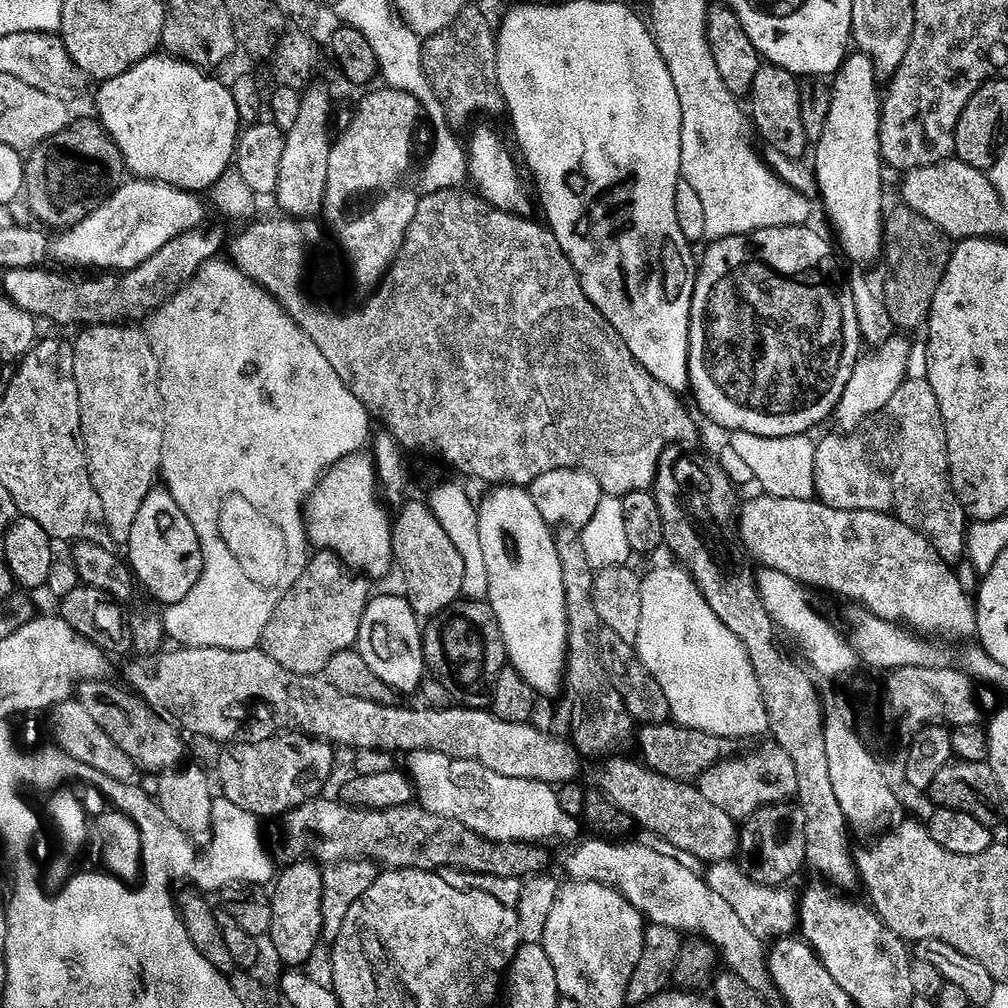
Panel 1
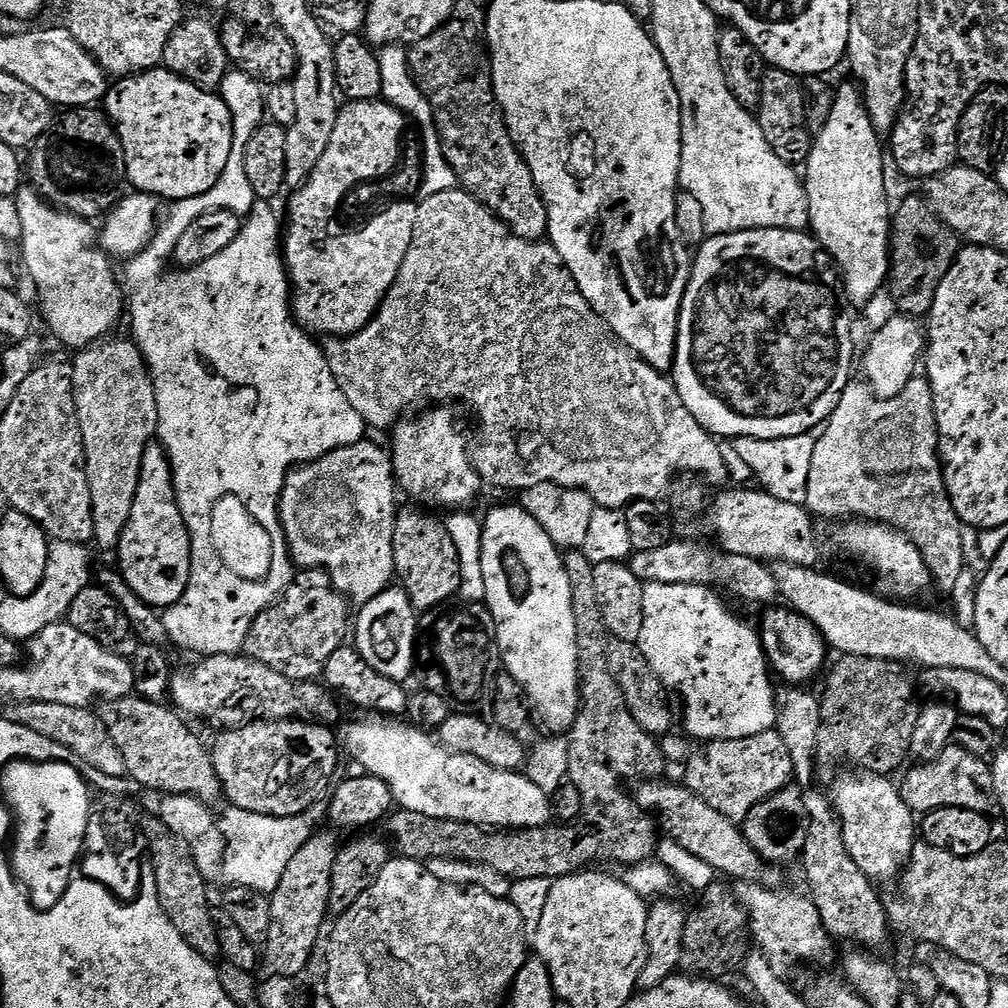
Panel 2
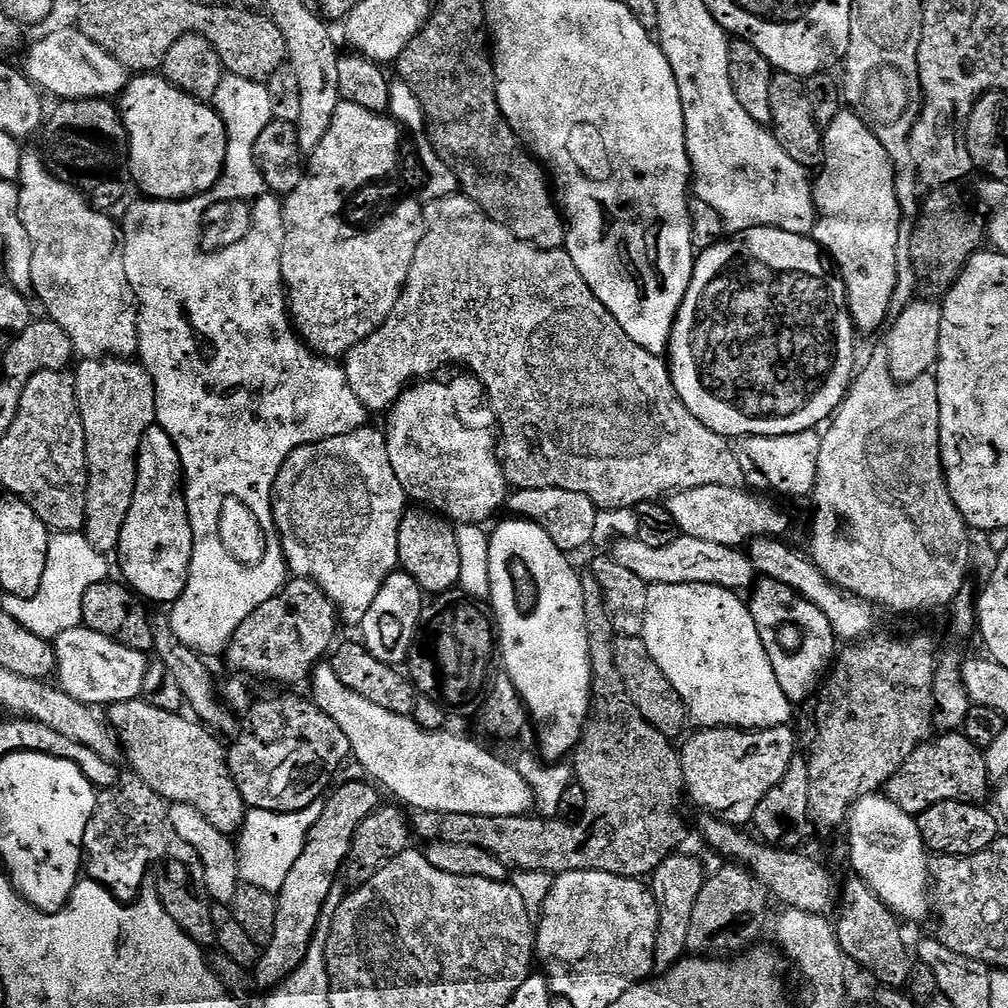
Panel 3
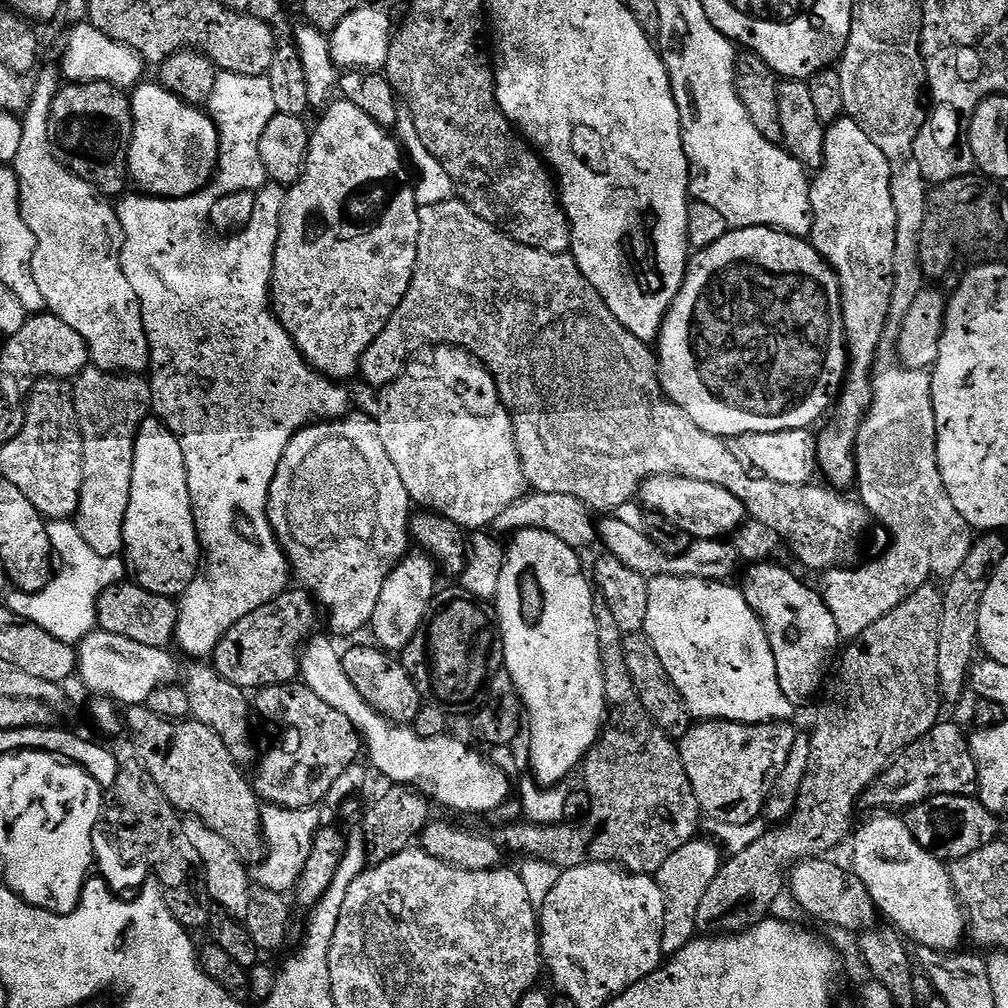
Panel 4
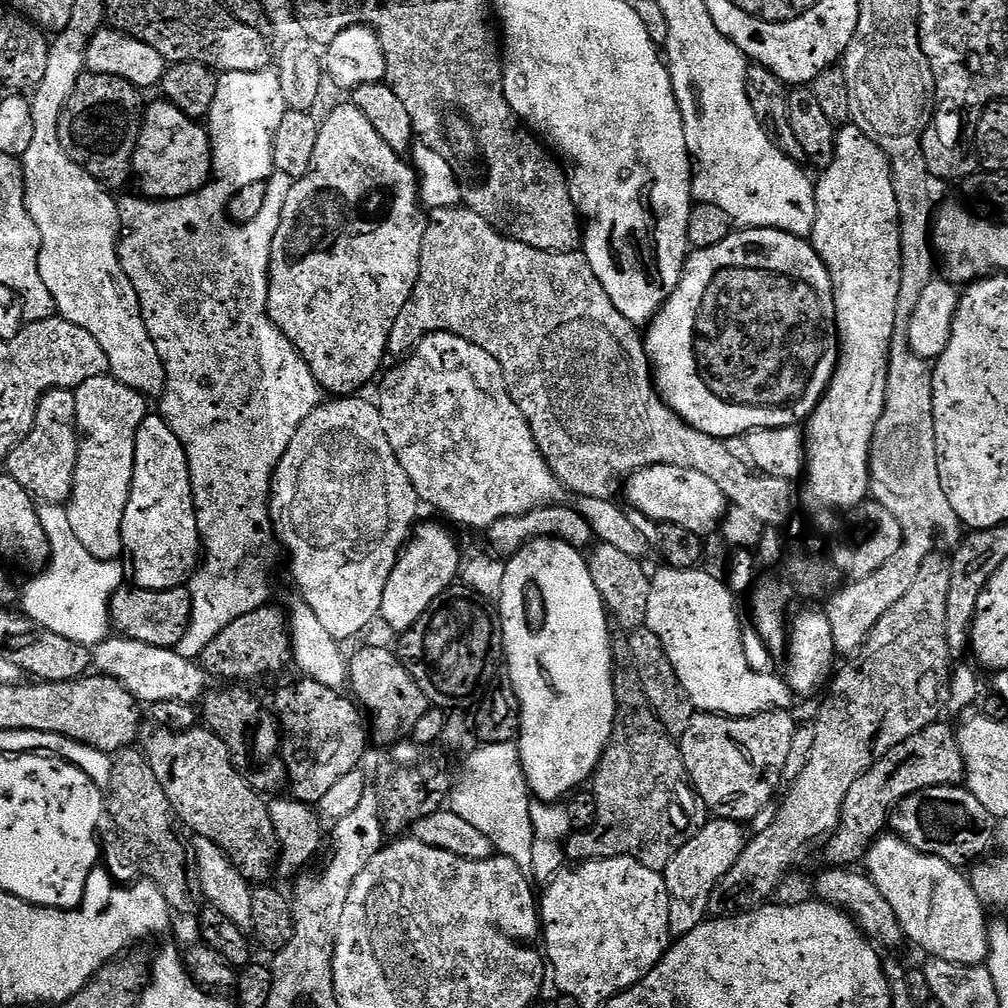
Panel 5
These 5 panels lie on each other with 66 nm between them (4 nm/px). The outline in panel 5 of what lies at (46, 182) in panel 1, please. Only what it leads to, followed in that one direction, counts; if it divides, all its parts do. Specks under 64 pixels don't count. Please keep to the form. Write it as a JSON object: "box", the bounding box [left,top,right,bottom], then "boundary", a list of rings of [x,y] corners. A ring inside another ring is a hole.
{"box":[58,72,146,190],"boundary":[[[88,72],[74,86],[58,122],[58,138],[64,153],[109,190],[122,187],[133,175],[132,156],[146,111],[146,100],[140,96],[141,89],[122,78]]]}

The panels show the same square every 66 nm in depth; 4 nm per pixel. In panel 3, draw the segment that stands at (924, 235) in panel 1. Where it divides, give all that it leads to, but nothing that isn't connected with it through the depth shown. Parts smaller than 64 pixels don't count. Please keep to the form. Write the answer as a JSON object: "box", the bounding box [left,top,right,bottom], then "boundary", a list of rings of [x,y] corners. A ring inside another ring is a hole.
{"box":[910,190,986,298],"boundary":[[[932,190],[923,197],[922,211],[915,221],[910,238],[910,258],[916,275],[916,291],[924,298],[940,298],[960,277],[960,272],[970,262],[975,252],[981,251],[986,244],[986,228],[972,216],[960,209],[960,200],[952,190]]]}

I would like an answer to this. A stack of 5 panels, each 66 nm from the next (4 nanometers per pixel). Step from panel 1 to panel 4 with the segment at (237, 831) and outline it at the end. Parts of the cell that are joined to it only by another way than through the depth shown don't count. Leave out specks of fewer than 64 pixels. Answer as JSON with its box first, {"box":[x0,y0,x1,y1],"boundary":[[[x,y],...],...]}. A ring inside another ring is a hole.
{"box":[254,804,322,894],"boundary":[[[276,804],[261,807],[260,822],[263,828],[266,855],[256,864],[261,863],[256,868],[256,874],[254,870],[254,880],[259,887],[285,894],[291,893],[295,889],[299,876],[306,865],[306,860],[310,857],[316,833],[322,827],[320,811],[319,807],[280,808]]]}

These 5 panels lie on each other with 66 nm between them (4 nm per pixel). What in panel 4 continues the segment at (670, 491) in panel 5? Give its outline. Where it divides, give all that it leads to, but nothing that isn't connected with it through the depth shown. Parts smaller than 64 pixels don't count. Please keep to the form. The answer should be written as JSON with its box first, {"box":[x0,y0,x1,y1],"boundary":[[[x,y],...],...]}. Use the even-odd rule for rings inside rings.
{"box":[638,476,746,540],"boundary":[[[652,476],[640,487],[638,500],[649,513],[674,522],[674,526],[681,528],[687,536],[698,540],[731,537],[746,520],[742,502],[738,502],[730,490],[722,490],[722,486],[692,478]]]}

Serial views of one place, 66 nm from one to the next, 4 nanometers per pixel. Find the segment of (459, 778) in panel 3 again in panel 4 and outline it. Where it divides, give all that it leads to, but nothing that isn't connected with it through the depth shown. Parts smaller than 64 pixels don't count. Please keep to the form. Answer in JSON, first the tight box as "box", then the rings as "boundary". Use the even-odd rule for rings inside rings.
{"box":[300,634,509,812],"boundary":[[[316,634],[307,641],[300,658],[300,676],[326,706],[346,714],[356,727],[359,739],[368,743],[368,756],[382,775],[396,786],[415,786],[429,801],[453,808],[456,812],[492,812],[508,800],[509,773],[501,771],[487,755],[471,752],[452,734],[424,738],[411,727],[393,724],[375,712],[368,700],[358,694],[354,682],[346,678],[341,649],[331,644],[327,635]]]}

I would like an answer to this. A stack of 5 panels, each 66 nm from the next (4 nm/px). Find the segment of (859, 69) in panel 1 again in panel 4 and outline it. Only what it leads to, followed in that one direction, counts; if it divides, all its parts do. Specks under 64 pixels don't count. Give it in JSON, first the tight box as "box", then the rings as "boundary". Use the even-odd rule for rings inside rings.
{"box":[810,118,896,490],"boundary":[[[847,118],[835,120],[832,124],[827,125],[824,133],[824,165],[815,173],[814,179],[810,184],[810,202],[812,203],[812,234],[810,243],[815,248],[818,255],[827,260],[832,271],[836,274],[836,279],[840,282],[840,309],[842,310],[842,318],[844,319],[844,339],[848,341],[848,370],[842,385],[842,391],[838,397],[838,407],[835,409],[836,417],[828,424],[828,429],[824,433],[819,433],[816,442],[816,462],[819,471],[824,472],[823,479],[827,481],[833,489],[848,490],[844,488],[852,488],[856,482],[856,432],[860,428],[860,423],[864,421],[864,417],[868,414],[868,407],[872,405],[872,377],[876,366],[876,356],[878,354],[878,346],[882,342],[882,334],[886,330],[886,318],[890,314],[890,294],[894,286],[894,238],[896,237],[896,215],[894,214],[894,198],[890,198],[890,162],[886,158],[886,154],[882,154],[882,150],[878,150],[878,146],[874,146],[874,142],[870,142],[870,134],[866,134],[866,130],[862,130],[862,126],[858,126],[858,122]]]}

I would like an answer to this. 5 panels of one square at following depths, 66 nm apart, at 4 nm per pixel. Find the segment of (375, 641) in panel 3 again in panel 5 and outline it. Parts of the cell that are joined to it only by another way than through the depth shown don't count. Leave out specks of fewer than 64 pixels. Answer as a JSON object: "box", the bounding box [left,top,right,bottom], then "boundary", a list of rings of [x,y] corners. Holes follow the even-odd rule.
{"box":[379,523,462,634],"boundary":[[[417,523],[403,552],[396,559],[390,582],[386,582],[379,619],[385,620],[396,634],[410,631],[418,618],[422,618],[422,614],[426,614],[426,610],[451,589],[448,587],[455,580],[457,583],[461,572],[462,559],[460,560],[460,548],[456,545],[455,538],[440,524]]]}

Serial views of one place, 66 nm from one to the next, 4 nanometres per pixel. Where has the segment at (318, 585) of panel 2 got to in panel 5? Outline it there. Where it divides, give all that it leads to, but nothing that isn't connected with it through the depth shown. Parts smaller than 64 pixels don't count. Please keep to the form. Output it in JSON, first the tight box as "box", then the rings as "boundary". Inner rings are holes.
{"box":[199,606,292,680],"boundary":[[[265,606],[250,614],[242,614],[206,650],[202,650],[199,665],[209,677],[220,680],[256,680],[259,676],[272,676],[283,670],[292,659],[292,633],[288,631],[288,622],[283,611],[273,606]]]}

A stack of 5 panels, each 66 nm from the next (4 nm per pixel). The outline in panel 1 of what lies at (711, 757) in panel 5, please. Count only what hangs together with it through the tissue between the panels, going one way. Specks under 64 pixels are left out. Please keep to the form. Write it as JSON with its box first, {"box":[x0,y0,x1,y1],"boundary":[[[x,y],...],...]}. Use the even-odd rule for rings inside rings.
{"box":[698,742,798,822],"boundary":[[[768,742],[765,748],[757,752],[748,752],[733,760],[720,760],[699,777],[698,787],[712,805],[718,806],[718,810],[730,814],[732,820],[743,822],[767,804],[791,801],[798,790],[798,770],[794,770],[794,762],[790,762],[790,754],[786,754],[786,750],[782,750],[775,742]]]}

